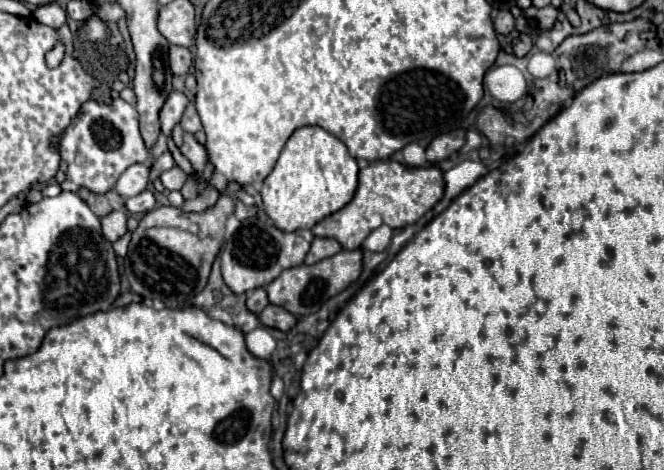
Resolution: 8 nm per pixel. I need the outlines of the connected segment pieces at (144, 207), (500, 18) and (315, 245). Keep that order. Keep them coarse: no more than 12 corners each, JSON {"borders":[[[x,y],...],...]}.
{"borders":[[[152,190],[126,200],[130,214],[146,214],[154,208]],[[500,10],[494,18],[498,34],[514,30],[514,16],[508,10]],[[314,238],[304,264],[316,264],[342,246],[332,238]]]}

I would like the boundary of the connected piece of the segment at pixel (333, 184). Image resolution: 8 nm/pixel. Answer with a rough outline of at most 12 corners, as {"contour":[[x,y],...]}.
{"contour":[[298,128],[260,190],[276,228],[296,232],[346,206],[348,148]]}

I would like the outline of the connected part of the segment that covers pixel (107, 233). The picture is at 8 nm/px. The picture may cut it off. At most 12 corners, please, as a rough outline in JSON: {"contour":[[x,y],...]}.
{"contour":[[126,212],[102,218],[102,234],[116,242],[126,232]]}

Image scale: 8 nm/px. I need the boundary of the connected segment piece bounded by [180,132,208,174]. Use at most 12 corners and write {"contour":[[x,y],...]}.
{"contour":[[184,132],[180,152],[190,160],[194,174],[204,172],[206,148]]}

